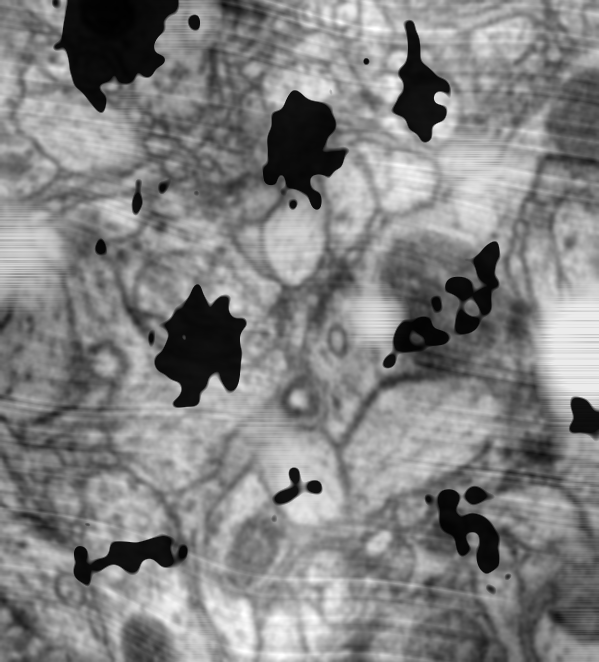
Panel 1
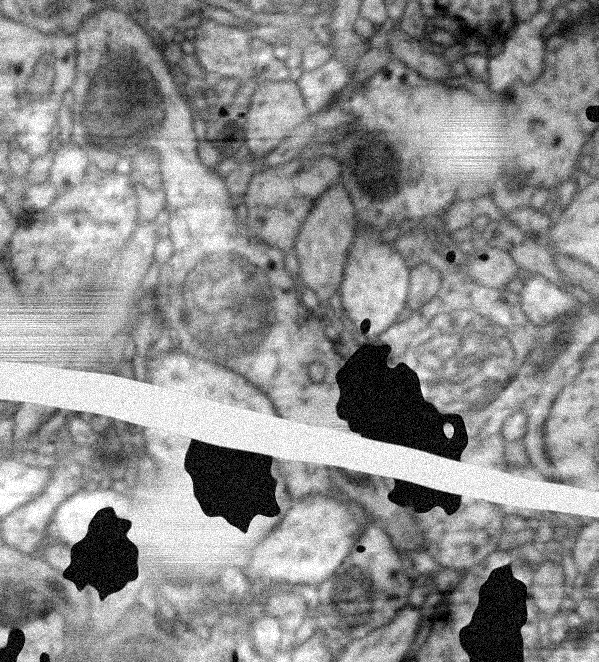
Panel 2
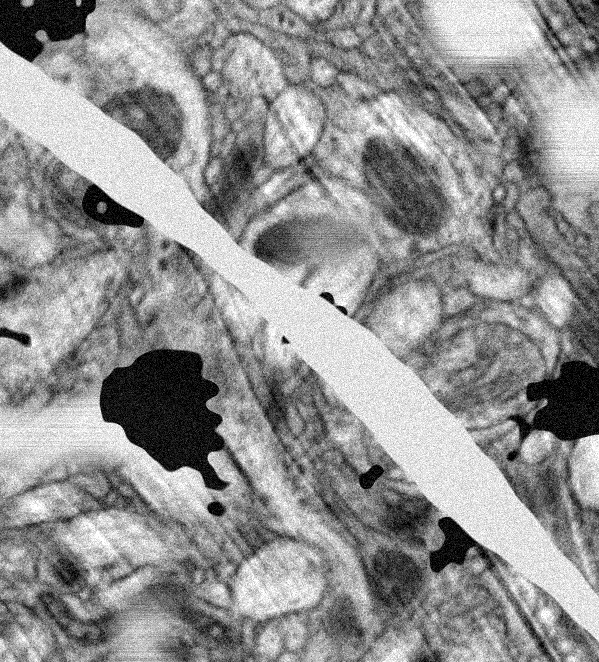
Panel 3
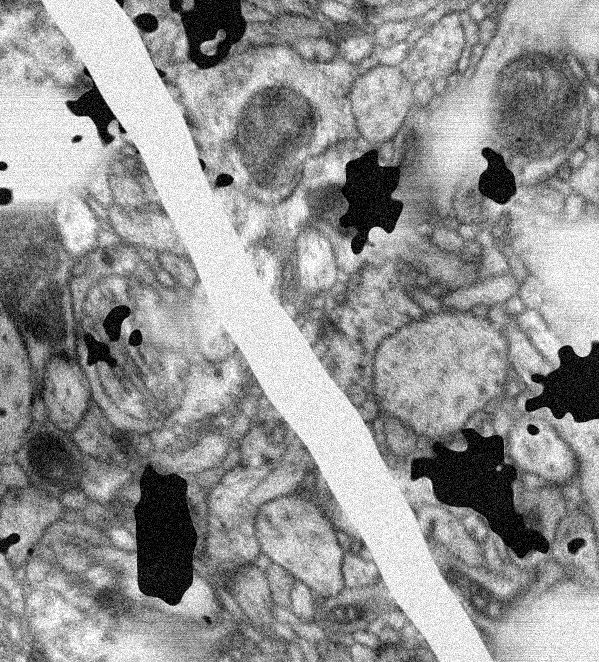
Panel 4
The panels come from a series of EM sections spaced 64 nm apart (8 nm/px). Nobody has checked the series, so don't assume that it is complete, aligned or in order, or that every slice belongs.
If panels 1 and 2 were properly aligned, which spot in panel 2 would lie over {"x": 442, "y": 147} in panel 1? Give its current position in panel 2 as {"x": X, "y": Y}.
{"x": 251, "y": 156}

